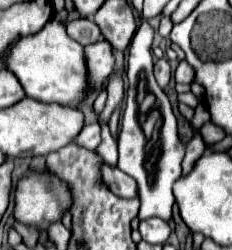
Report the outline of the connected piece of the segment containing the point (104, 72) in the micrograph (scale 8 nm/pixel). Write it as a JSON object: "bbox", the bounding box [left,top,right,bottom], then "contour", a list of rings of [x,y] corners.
{"bbox":[85,40,113,88],"contour":[[[107,40],[89,44],[85,48],[85,58],[89,68],[89,80],[97,88],[97,84],[101,86],[113,72],[113,46]]]}

